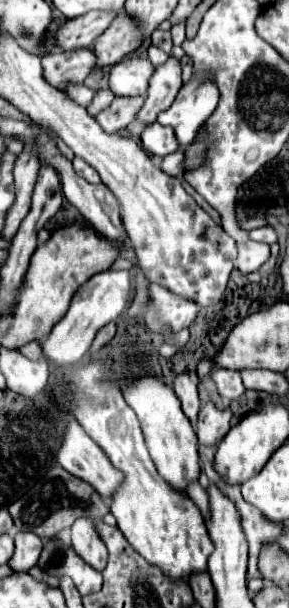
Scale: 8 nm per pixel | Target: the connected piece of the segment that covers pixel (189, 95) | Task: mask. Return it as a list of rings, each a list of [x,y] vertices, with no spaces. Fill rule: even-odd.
[[[191,79],[181,87],[173,105],[159,113],[157,121],[161,125],[173,127],[179,147],[187,147],[197,135],[201,121],[205,121],[205,117],[217,109],[217,103],[219,93],[213,89],[213,85],[197,85],[197,81]]]

